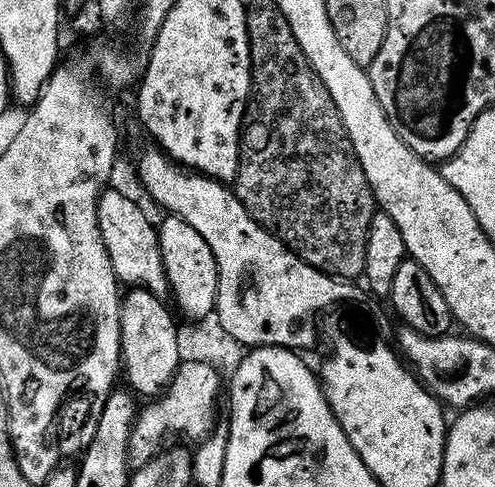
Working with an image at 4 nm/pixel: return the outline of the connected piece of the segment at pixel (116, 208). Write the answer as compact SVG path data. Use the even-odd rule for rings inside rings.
M104 188L99 194L97 223L101 239L105 243L105 251L109 255L109 263L115 269L115 276L124 286L148 289L158 297L166 298L169 290L156 226L153 221L151 225L150 219L143 214L142 207L133 198L111 188Z

